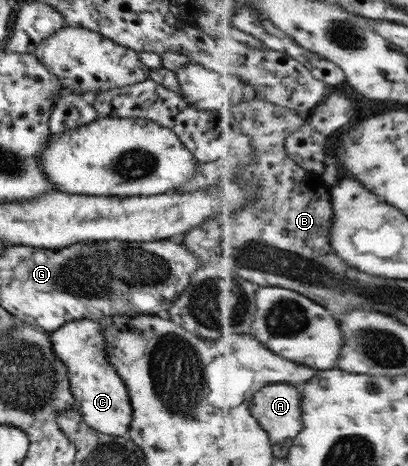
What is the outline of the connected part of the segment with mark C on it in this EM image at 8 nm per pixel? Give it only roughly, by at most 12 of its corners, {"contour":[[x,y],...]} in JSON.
{"contour":[[100,324],[56,328],[73,411],[93,430],[126,437],[132,408],[106,358]]}

